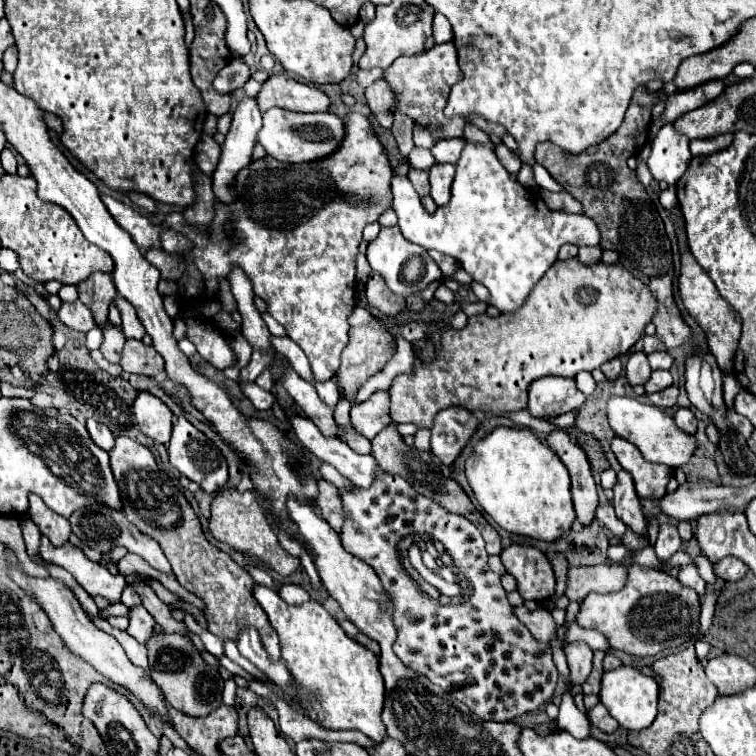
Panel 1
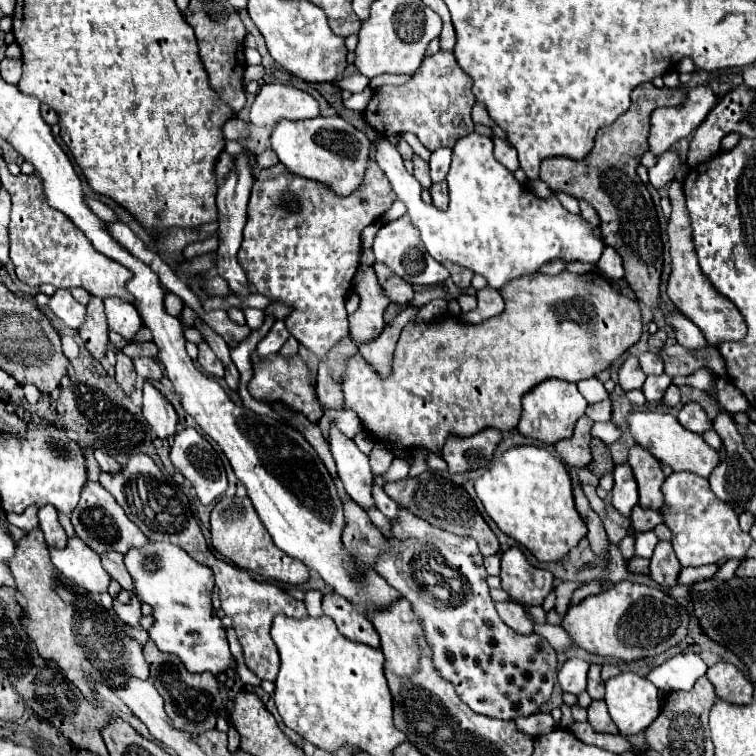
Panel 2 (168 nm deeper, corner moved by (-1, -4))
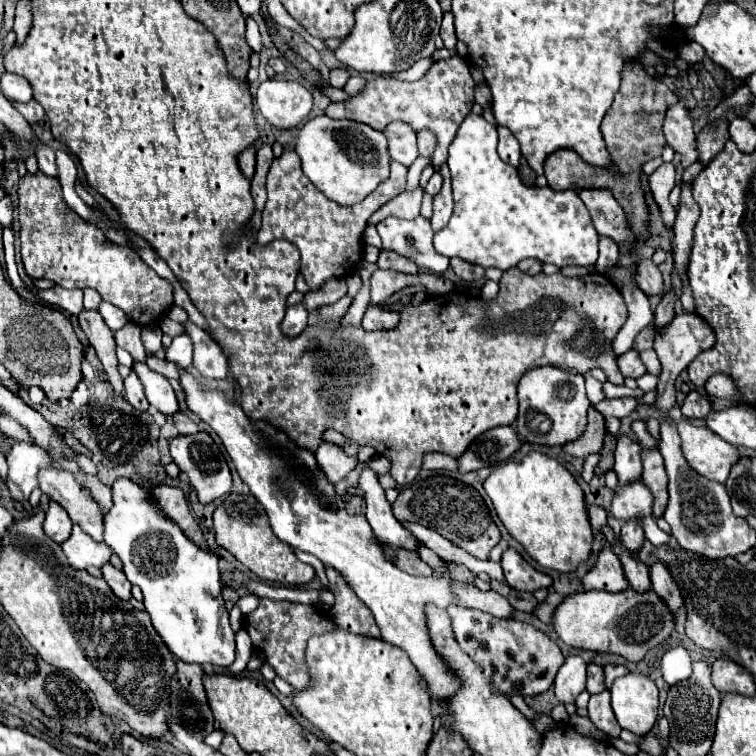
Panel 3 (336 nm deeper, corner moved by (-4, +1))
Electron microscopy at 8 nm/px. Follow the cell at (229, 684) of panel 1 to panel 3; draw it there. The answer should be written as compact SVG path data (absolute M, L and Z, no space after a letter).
M242 628L235 636L236 642L236 658L233 664L228 667L232 674L239 674L246 669L248 662L253 654L254 648L250 636L247 631Z

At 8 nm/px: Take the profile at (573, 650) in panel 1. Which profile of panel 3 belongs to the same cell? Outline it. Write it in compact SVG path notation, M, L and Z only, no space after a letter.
M581 656L565 658L565 664L555 678L555 696L563 704L575 702L575 698L585 690L585 668L587 664Z

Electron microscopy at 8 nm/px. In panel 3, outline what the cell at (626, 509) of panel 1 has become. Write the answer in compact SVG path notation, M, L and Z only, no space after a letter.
M621 436L615 450L615 472L619 478L619 486L633 484L641 480L641 446L627 436Z

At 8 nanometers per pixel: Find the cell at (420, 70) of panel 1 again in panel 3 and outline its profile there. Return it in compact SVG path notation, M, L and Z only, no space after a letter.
M451 54L447 60L437 60L427 70L427 74L415 82L401 82L393 78L371 78L363 92L353 96L349 102L335 102L331 104L325 114L331 118L347 118L355 122L369 124L375 130L385 130L393 122L405 122L415 132L431 130L437 138L437 148L433 154L433 168L447 160L447 148L453 142L461 122L473 108L473 88L475 80L471 76L469 64L465 58Z

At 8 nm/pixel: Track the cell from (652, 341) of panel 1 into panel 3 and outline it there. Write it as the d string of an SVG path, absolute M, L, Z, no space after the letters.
M667 292L667 294L661 298L659 306L655 308L655 328L657 328L657 330L661 330L661 328L669 326L669 324L673 322L673 318L675 318L673 292Z

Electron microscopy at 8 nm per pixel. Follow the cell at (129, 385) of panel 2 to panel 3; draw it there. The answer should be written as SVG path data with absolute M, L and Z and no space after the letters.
M131 370L131 374L125 378L125 388L123 388L123 392L125 392L125 398L129 400L129 404L131 404L133 408L137 408L137 410L147 410L147 408L149 408L149 402L147 402L145 394L143 394L143 384L141 384L141 380L137 378L135 370Z

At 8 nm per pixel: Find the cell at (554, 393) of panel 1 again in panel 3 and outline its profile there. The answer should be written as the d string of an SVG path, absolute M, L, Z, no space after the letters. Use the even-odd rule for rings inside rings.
M553 366L535 368L519 380L519 416L515 422L515 430L527 442L563 446L565 442L577 440L585 432L589 406L591 402L585 394L585 382L581 374L569 374ZM561 390L567 390L569 398L561 398Z

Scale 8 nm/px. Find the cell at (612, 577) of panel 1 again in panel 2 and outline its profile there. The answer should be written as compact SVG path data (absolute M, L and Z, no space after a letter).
M566 581L566 583L560 583L554 593L556 593L556 605L554 605L554 611L558 615L564 615L568 605L570 605L570 599L572 599L572 593L574 589L578 589L580 583L574 583L574 581Z

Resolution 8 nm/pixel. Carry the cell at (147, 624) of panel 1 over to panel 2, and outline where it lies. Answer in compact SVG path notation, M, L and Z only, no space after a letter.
M122 589L122 591L114 597L114 613L116 613L124 623L128 623L130 627L138 627L140 617L142 617L138 597L136 597L132 591L124 591L124 589Z

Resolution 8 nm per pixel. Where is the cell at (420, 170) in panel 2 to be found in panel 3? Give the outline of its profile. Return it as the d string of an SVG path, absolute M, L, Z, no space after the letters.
M417 132L417 144L419 144L419 154L431 158L435 150L435 140L431 132Z

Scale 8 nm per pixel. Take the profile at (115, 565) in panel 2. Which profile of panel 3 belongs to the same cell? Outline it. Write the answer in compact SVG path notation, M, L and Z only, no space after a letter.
M49 468L41 472L41 490L51 500L59 502L73 524L79 524L83 532L87 532L95 542L103 540L103 514L97 508L97 502L91 496L85 496L85 490L69 476L69 472L61 472L59 468Z

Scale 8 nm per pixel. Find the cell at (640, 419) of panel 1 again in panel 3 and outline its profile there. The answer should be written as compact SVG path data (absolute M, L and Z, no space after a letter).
M685 418L677 422L677 432L681 436L681 452L687 464L697 474L723 484L729 476L729 468L739 460L737 448L721 440L721 436L709 428L693 426Z

